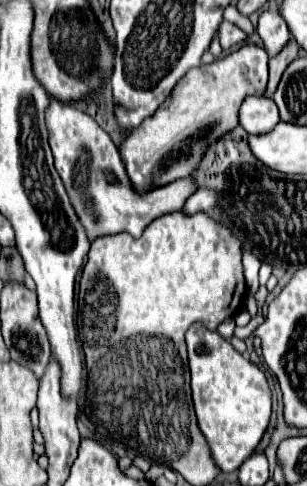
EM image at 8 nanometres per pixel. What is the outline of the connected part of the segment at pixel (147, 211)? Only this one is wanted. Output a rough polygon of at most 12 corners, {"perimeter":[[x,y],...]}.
{"perimeter":[[52,99],[56,171],[90,241],[140,237],[196,191],[148,193],[90,115]]}

